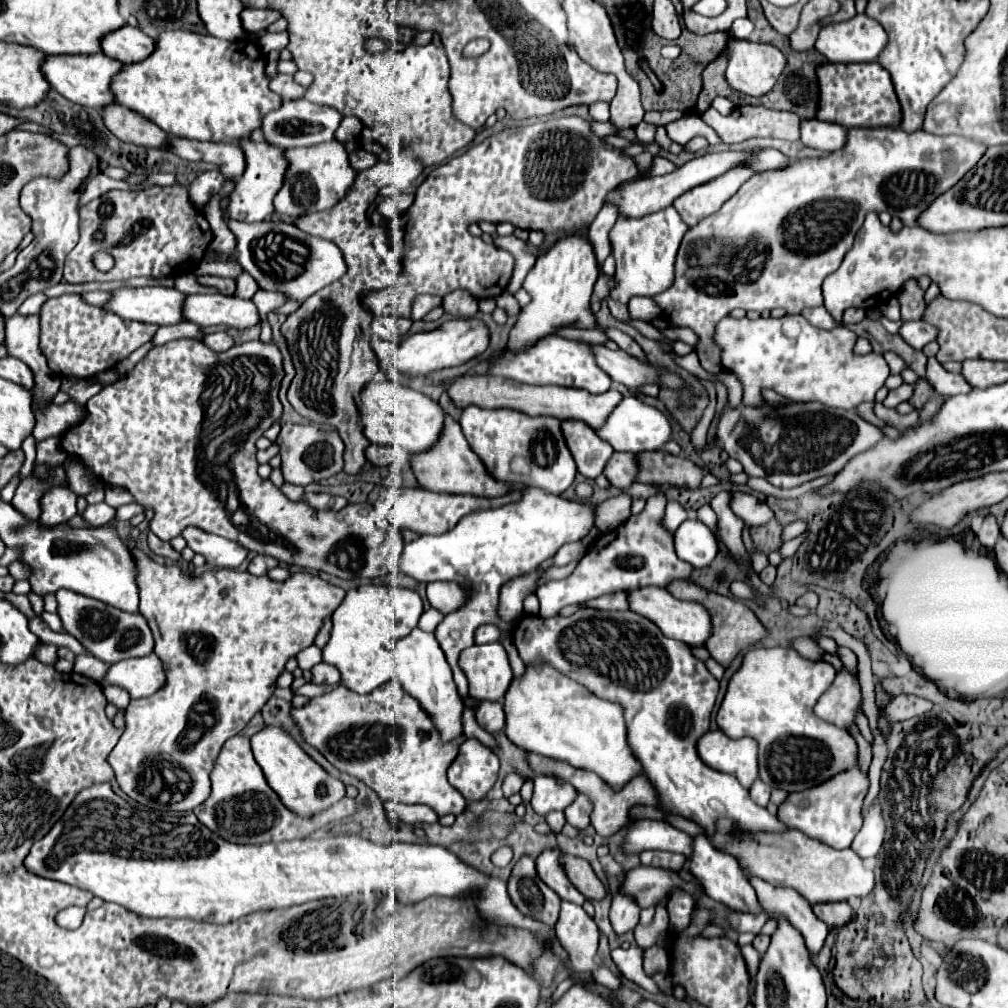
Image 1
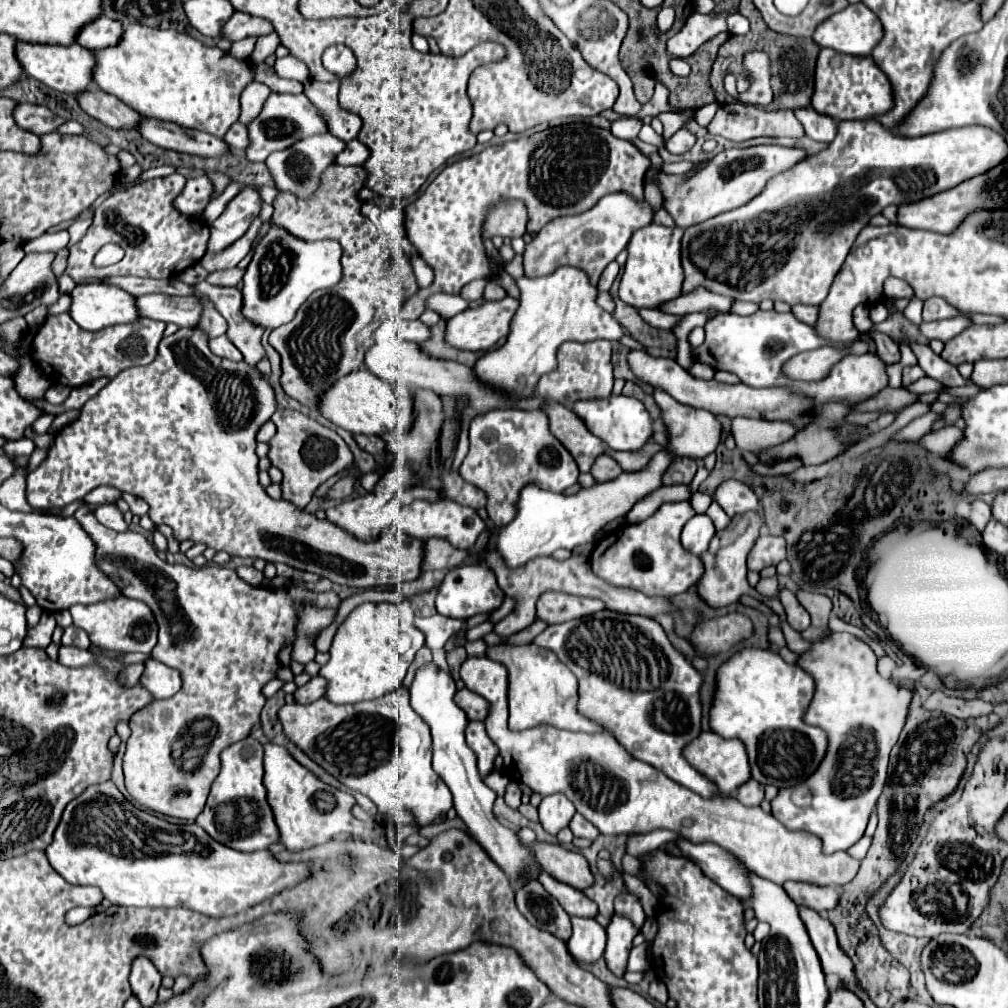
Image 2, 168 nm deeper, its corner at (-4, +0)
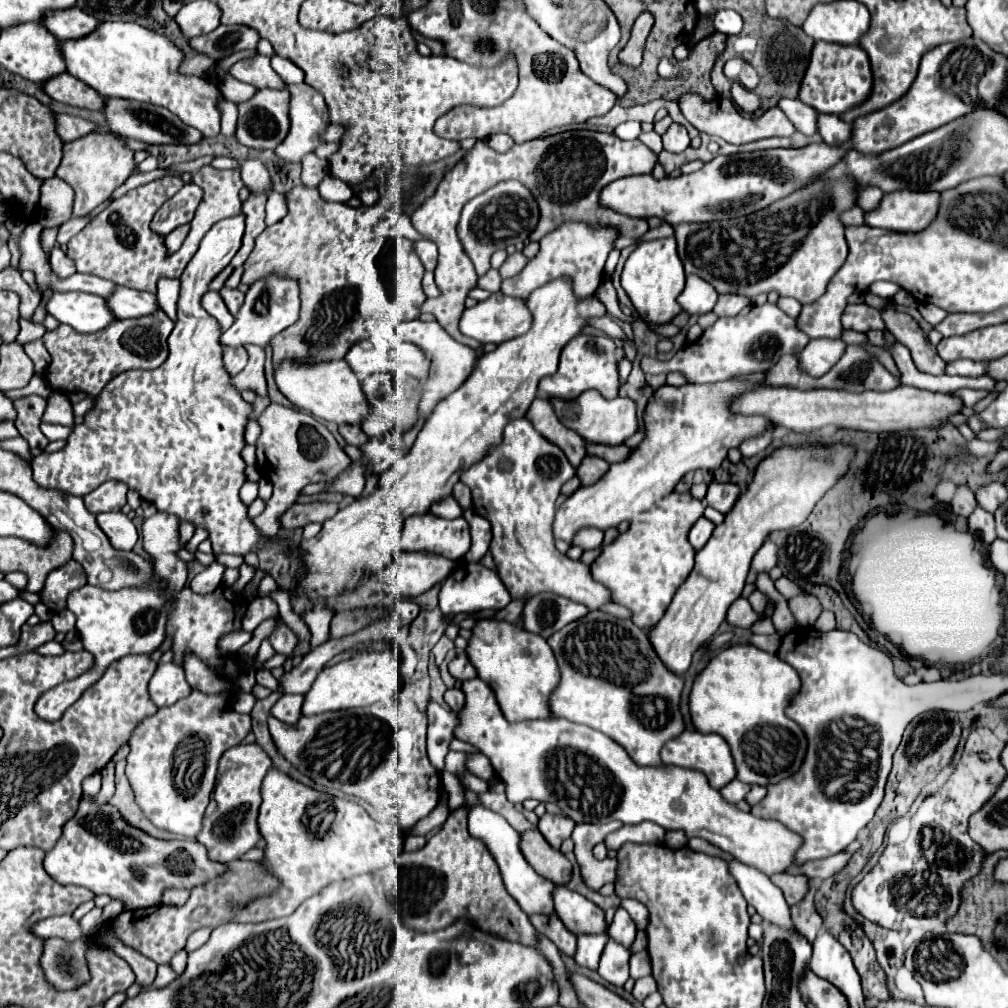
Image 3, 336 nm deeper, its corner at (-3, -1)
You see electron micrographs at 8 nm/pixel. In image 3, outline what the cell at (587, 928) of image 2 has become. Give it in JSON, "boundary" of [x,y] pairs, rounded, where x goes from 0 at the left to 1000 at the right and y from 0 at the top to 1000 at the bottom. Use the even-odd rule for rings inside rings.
{"boundary":[[[601,927],[575,929],[575,931],[573,931],[573,942],[571,942],[569,952],[571,952],[575,958],[581,958],[581,960],[585,960],[585,962],[591,962],[601,935],[603,935],[603,929],[601,929]]]}

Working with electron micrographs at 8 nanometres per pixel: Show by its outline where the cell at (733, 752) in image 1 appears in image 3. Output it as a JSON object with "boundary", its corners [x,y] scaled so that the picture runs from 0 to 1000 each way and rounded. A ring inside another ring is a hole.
{"boundary":[[[679,724],[675,730],[663,734],[663,738],[659,738],[659,742],[655,746],[657,746],[655,752],[659,758],[671,758],[677,762],[690,762],[690,764],[698,766],[702,776],[710,784],[714,784],[716,780],[720,780],[724,774],[730,772],[730,760],[728,760],[724,742],[722,742],[720,734],[712,728],[694,728],[694,726]]]}

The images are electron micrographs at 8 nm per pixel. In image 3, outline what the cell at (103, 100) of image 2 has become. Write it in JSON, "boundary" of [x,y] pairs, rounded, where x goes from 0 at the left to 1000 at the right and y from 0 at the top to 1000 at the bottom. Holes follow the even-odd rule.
{"boundary":[[[62,71],[60,75],[52,75],[52,79],[46,79],[42,83],[42,89],[56,101],[85,107],[85,109],[101,109],[103,107],[103,97],[87,87],[81,79],[73,79],[73,75],[67,75]]]}

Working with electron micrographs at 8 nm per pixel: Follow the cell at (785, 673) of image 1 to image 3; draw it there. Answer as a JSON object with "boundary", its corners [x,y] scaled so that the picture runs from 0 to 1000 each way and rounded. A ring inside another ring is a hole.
{"boundary":[[[744,639],[724,641],[714,649],[710,649],[688,675],[683,698],[687,718],[692,726],[708,726],[722,736],[730,758],[730,772],[734,772],[740,778],[754,778],[754,780],[770,778],[780,770],[788,768],[794,762],[800,748],[800,730],[796,722],[778,708],[778,702],[784,698],[792,683],[794,673],[790,665],[784,659],[776,657],[770,649],[762,649]]]}

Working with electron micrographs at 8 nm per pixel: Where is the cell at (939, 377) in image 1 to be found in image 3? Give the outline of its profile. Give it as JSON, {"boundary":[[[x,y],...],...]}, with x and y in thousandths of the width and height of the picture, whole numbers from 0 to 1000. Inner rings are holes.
{"boundary":[[[881,300],[873,308],[873,312],[879,321],[879,327],[903,347],[905,357],[913,369],[921,369],[929,373],[937,371],[938,359],[931,353],[929,343],[923,341],[921,333],[917,331],[917,327],[911,323],[911,319],[905,313],[891,310],[887,300]]]}

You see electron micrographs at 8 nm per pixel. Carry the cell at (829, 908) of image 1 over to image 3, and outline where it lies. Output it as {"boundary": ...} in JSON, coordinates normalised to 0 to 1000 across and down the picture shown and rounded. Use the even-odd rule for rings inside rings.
{"boundary":[[[776,865],[776,867],[766,867],[764,873],[778,885],[778,891],[784,899],[792,897],[802,883],[802,871],[796,869],[796,867],[794,869],[784,869],[784,867]]]}

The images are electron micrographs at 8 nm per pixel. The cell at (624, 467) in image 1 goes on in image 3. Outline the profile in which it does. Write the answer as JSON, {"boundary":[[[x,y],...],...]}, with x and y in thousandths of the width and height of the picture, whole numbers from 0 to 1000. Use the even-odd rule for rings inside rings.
{"boundary":[[[581,452],[577,458],[575,458],[575,464],[571,466],[571,472],[575,474],[575,480],[579,482],[585,482],[589,478],[595,476],[595,472],[601,470],[601,466],[605,464],[603,458],[599,458],[597,454],[591,454],[591,452]]]}

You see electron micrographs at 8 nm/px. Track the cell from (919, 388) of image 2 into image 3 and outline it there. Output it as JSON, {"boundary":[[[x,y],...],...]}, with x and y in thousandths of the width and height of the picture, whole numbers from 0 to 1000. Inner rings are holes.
{"boundary":[[[950,387],[950,389],[946,389],[950,395],[954,395],[956,397],[956,401],[958,403],[966,403],[968,399],[972,399],[976,393],[980,393],[980,389],[978,387]]]}

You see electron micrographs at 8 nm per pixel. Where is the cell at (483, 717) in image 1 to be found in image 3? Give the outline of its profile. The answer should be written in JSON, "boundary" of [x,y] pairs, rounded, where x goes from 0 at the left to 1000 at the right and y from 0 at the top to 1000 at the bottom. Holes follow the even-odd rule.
{"boundary":[[[446,683],[446,685],[442,685],[440,694],[448,702],[448,706],[454,706],[460,700],[460,687],[456,683]]]}

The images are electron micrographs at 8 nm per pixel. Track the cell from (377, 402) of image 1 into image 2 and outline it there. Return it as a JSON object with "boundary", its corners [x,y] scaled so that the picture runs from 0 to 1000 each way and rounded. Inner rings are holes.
{"boundary":[[[364,366],[346,370],[340,376],[336,376],[326,388],[318,392],[316,406],[320,414],[344,426],[350,432],[376,432],[378,434],[390,426],[396,426],[398,430],[402,430],[412,420],[410,388],[406,384],[400,384],[394,390],[386,380],[374,376]]]}

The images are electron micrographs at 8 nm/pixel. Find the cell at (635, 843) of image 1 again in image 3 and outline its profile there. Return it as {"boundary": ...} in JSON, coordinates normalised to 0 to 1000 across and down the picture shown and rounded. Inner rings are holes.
{"boundary":[[[732,853],[722,855],[726,869],[732,875],[732,881],[736,883],[740,895],[750,901],[750,905],[756,909],[758,915],[770,917],[778,923],[790,923],[784,911],[784,899],[778,893],[778,887],[772,879],[766,877],[766,873],[754,865],[748,859],[736,857]]]}

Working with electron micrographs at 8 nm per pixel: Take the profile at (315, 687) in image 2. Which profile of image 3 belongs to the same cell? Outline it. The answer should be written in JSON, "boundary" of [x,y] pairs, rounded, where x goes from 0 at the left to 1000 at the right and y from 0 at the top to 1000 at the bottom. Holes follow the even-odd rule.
{"boundary":[[[282,688],[272,700],[270,700],[270,710],[276,712],[282,718],[292,720],[298,710],[300,710],[300,690],[298,688]]]}

